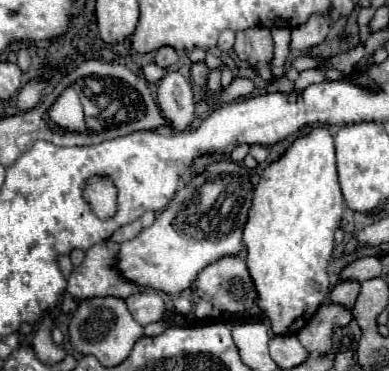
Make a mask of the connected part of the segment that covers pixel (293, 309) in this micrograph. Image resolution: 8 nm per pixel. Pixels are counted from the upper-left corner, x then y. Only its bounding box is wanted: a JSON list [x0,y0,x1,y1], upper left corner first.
[244,126,346,334]

